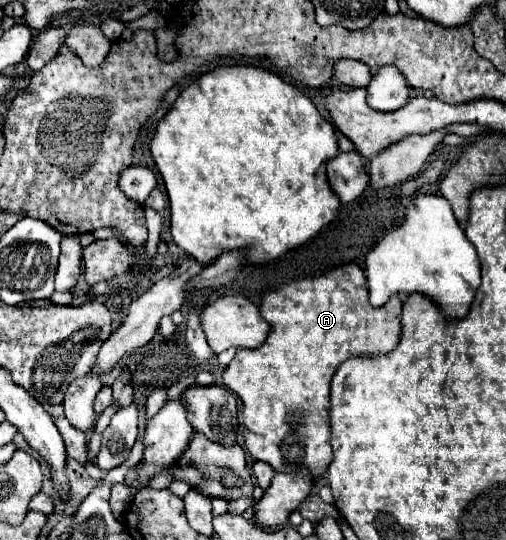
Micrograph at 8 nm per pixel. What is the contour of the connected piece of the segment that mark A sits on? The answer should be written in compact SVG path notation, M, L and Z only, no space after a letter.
M347 264L319 278L291 282L285 288L265 294L261 316L271 324L265 344L255 350L237 350L235 358L223 372L223 384L243 402L245 450L255 460L267 462L275 472L297 472L305 468L313 482L317 482L333 460L329 444L331 430L327 424L331 376L347 358L379 356L395 348L401 332L401 300L399 296L393 296L387 306L373 308L369 304L367 284L363 282L363 270Z

